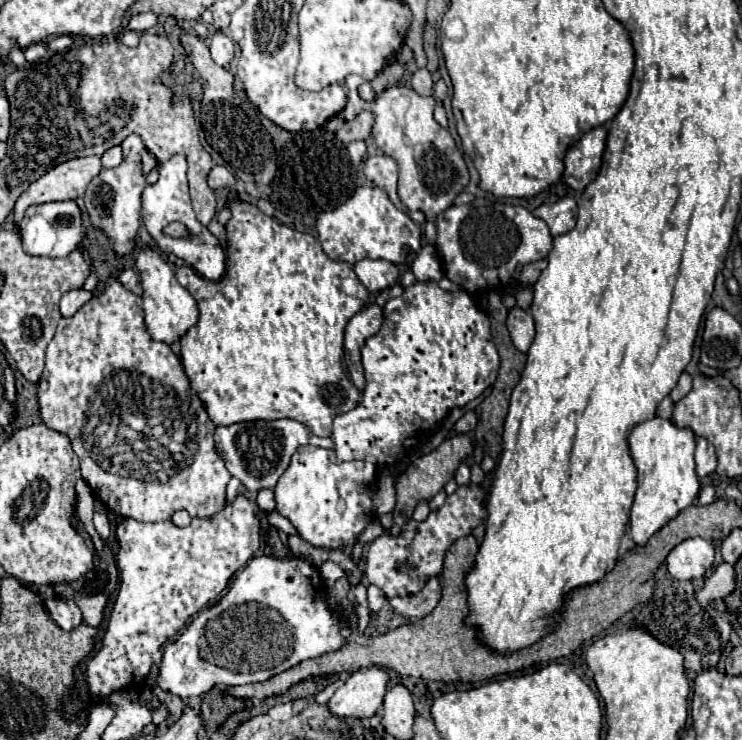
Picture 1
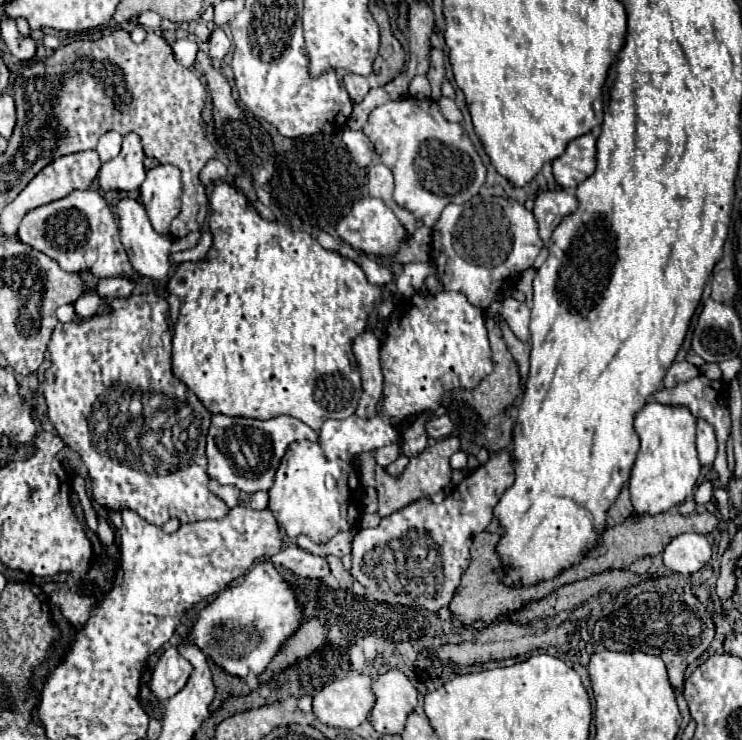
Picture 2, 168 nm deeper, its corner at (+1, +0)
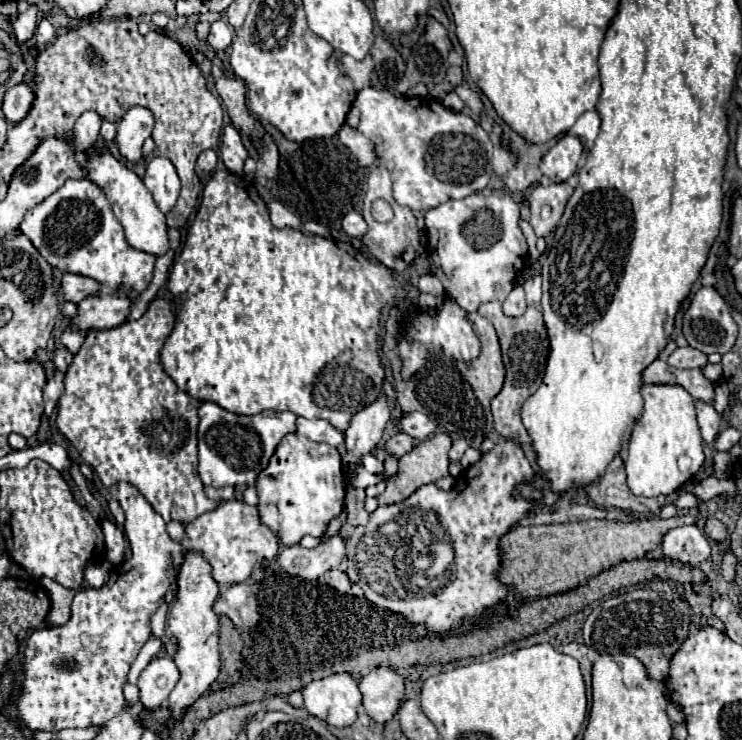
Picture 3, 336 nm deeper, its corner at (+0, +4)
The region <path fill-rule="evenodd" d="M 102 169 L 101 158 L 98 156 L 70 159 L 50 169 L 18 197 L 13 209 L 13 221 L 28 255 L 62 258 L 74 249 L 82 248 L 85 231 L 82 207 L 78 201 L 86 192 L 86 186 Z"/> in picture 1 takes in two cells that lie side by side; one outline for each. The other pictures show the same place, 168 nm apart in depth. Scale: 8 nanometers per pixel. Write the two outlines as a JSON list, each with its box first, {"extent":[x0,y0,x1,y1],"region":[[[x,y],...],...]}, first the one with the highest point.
[{"extent":[13,156,103,224],"region":[[[98,156],[81,157],[76,159],[70,159],[56,167],[50,169],[45,175],[42,175],[40,179],[30,184],[30,187],[18,197],[13,209],[13,221],[15,224],[19,224],[20,220],[24,218],[25,211],[32,205],[41,205],[41,203],[49,203],[52,201],[80,201],[84,192],[86,192],[86,186],[90,181],[100,173],[103,169],[101,158]]]},{"extent":[16,201,85,258],"region":[[[52,201],[32,205],[24,218],[16,225],[22,238],[22,246],[28,255],[35,257],[62,258],[76,248],[82,248],[85,231],[82,223],[82,207],[78,201]]]}]

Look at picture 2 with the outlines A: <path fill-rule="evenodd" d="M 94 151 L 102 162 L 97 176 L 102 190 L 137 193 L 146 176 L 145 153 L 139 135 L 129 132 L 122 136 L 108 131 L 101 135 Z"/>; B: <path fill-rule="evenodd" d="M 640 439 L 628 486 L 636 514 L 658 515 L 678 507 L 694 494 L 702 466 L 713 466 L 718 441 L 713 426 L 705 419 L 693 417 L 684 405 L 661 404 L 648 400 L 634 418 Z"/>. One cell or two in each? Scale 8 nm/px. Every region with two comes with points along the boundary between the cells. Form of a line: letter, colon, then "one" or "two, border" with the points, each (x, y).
A: two, border (122, 136), (118, 153), (102, 163)
B: two, border (696, 418), (695, 450), (698, 460), (702, 465)

